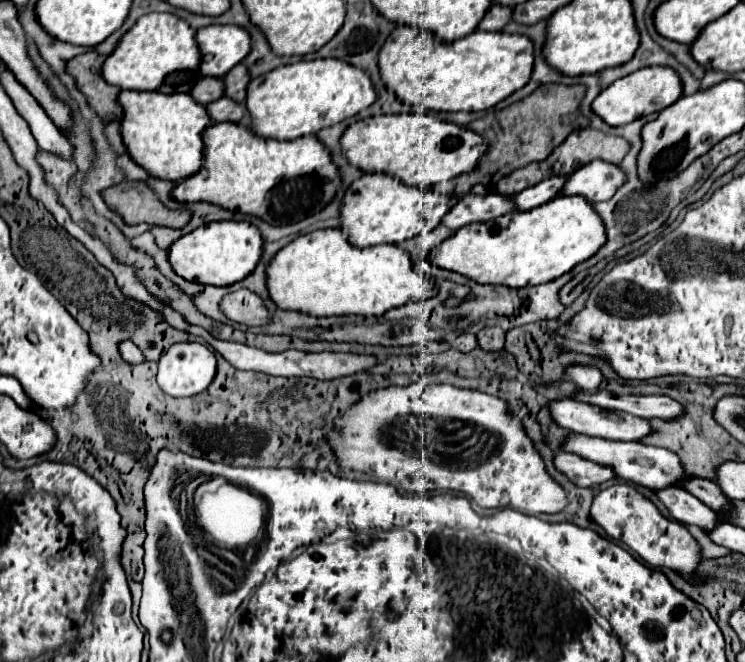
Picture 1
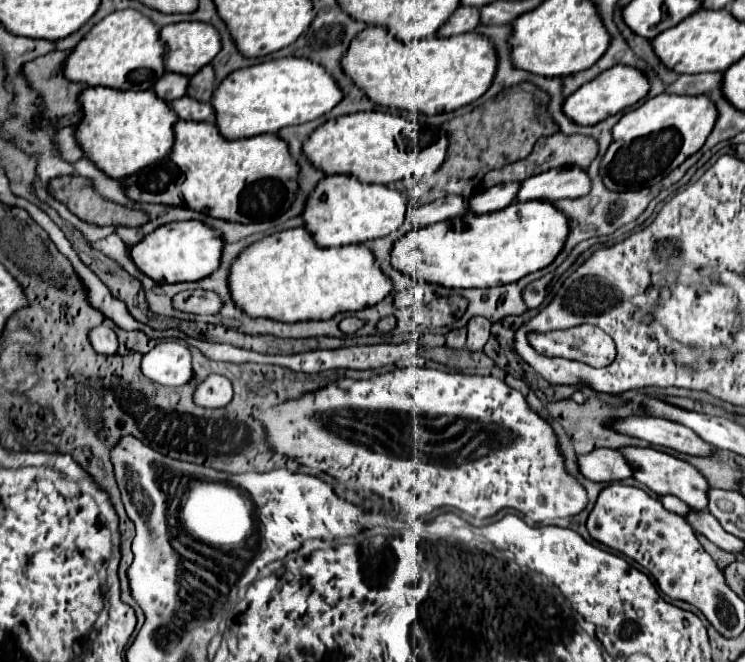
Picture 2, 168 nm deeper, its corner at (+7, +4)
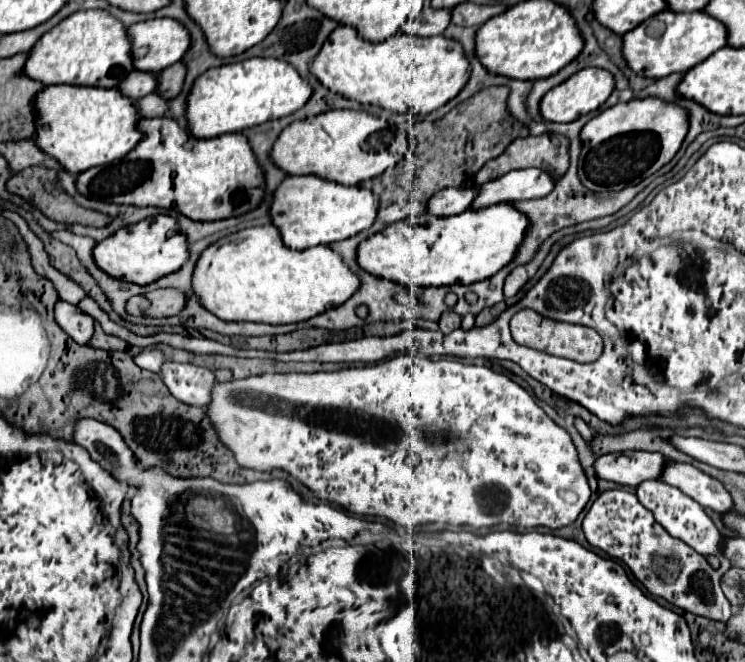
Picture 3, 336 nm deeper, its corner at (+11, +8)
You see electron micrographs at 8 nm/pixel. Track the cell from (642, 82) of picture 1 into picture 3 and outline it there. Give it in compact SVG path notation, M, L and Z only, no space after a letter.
M587 67L587 69L581 69L579 73L571 75L565 83L557 85L553 91L549 91L545 95L545 99L541 99L541 115L545 121L569 123L569 121L579 119L581 115L597 111L609 99L609 95L613 91L615 91L615 77L609 71L597 69L597 67Z

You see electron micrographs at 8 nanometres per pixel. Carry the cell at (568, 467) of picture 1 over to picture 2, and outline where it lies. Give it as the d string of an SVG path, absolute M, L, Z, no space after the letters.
M593 449L587 455L579 457L581 473L591 481L623 481L633 477L631 463L615 449Z

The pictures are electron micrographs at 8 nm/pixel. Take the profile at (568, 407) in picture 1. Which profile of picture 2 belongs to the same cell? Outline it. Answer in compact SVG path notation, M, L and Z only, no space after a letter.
M627 417L623 421L611 423L611 427L623 435L645 439L651 445L657 447L669 447L685 455L693 457L707 457L717 453L717 447L703 441L693 433L689 427L683 427L681 423L673 423L669 419L659 417Z

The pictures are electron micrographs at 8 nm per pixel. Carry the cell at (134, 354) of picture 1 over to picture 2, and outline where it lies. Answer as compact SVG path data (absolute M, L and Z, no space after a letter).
M105 325L93 327L93 331L89 331L89 341L93 343L93 349L101 355L113 355L117 351L117 337Z

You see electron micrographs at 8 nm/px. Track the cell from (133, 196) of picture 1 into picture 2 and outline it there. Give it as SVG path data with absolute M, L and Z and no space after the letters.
M65 175L65 177L55 177L49 181L49 193L67 205L67 209L77 215L81 221L105 227L105 225L115 225L115 227L141 227L143 223L149 221L149 217L143 211L127 209L117 203L109 203L107 199L99 197L91 181L81 177L81 175Z

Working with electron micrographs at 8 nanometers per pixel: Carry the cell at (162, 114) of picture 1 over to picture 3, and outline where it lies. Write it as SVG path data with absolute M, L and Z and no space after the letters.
M49 85L45 91L41 91L37 107L41 107L37 145L73 173L123 159L143 139L143 133L137 127L141 119L137 103L123 95L119 89Z

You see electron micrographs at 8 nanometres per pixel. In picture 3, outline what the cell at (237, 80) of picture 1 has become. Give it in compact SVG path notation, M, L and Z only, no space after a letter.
M183 61L175 63L165 73L157 75L159 77L159 89L157 89L157 93L161 93L167 99L175 99L183 91L185 75L187 75L187 65Z

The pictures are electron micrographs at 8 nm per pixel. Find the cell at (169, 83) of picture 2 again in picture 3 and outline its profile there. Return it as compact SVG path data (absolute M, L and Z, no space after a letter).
M133 71L125 83L121 83L121 91L129 95L131 99L141 99L149 93L155 93L159 87L159 79L155 73L145 73L145 71Z

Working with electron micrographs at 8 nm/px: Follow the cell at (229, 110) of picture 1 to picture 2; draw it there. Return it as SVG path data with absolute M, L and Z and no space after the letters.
M181 97L175 101L169 101L173 107L175 115L183 121L211 121L213 119L213 109L209 103L195 101L191 97Z

